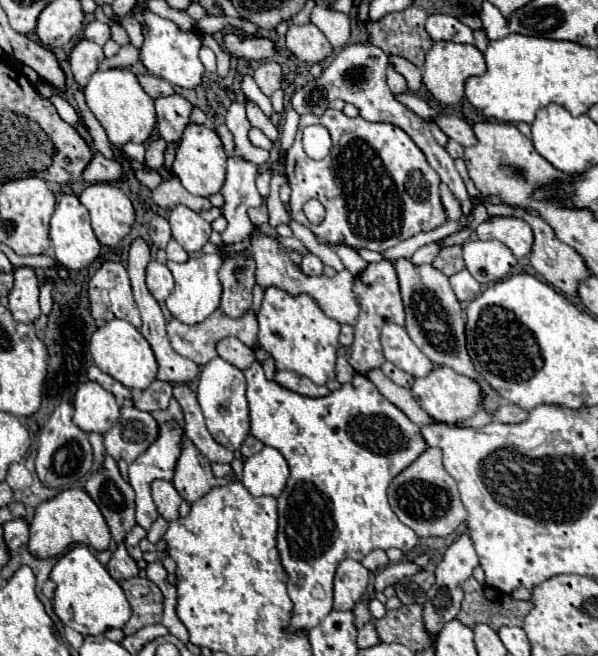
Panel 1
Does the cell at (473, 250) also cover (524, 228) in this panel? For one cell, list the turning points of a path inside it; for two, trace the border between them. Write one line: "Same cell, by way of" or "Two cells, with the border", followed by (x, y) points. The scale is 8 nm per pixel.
Two cells, with the border (474, 237), (482, 241), (490, 239), (501, 241), (519, 260)

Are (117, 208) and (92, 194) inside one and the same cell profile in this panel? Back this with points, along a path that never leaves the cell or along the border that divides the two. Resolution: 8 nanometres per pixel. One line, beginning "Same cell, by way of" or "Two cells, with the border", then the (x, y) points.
Same cell, by way of (105, 199)

